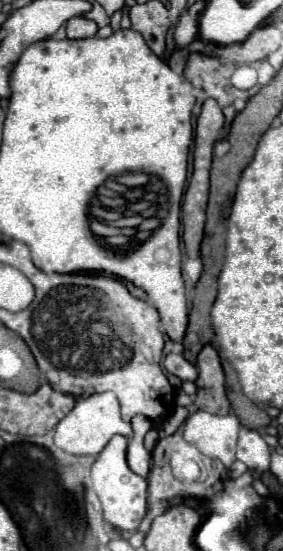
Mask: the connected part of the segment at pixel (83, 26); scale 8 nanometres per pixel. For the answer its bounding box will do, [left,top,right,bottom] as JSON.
[66,16,98,38]

